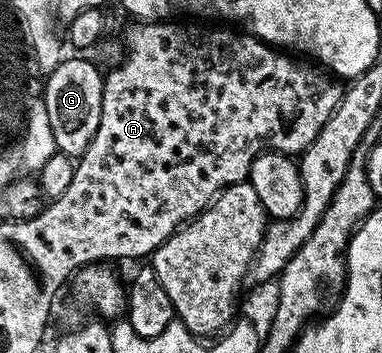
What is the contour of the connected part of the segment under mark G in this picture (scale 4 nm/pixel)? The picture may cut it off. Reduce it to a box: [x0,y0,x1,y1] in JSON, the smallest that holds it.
[44,57,103,157]

